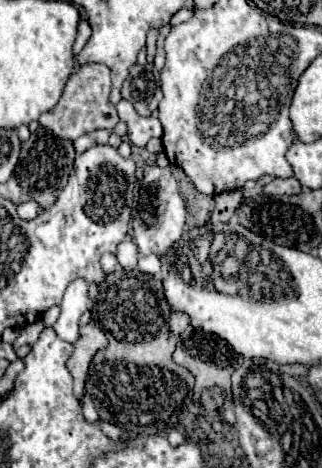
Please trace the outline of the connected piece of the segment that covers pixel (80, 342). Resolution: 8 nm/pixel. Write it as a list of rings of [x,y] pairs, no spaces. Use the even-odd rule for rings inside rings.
[[[86,324],[80,328],[80,338],[74,342],[74,350],[72,356],[68,360],[68,370],[74,378],[74,396],[80,400],[84,396],[84,382],[86,382],[86,372],[90,366],[92,356],[96,354],[96,350],[106,346],[106,336],[104,332],[94,324]]]

